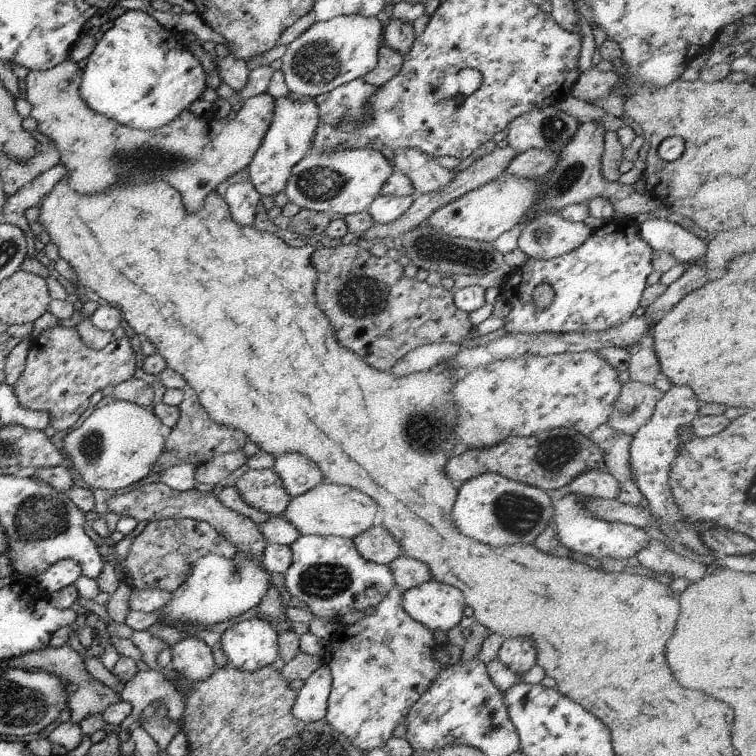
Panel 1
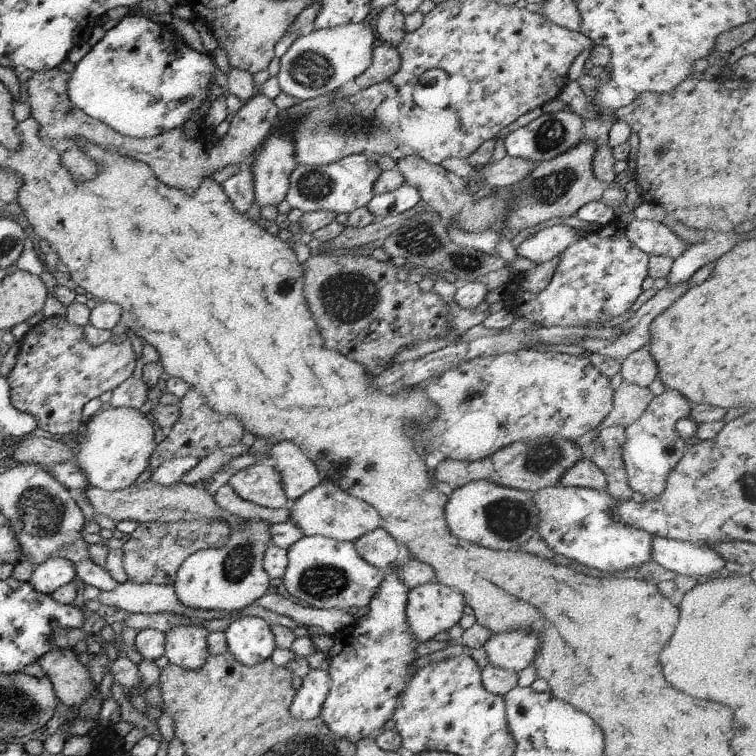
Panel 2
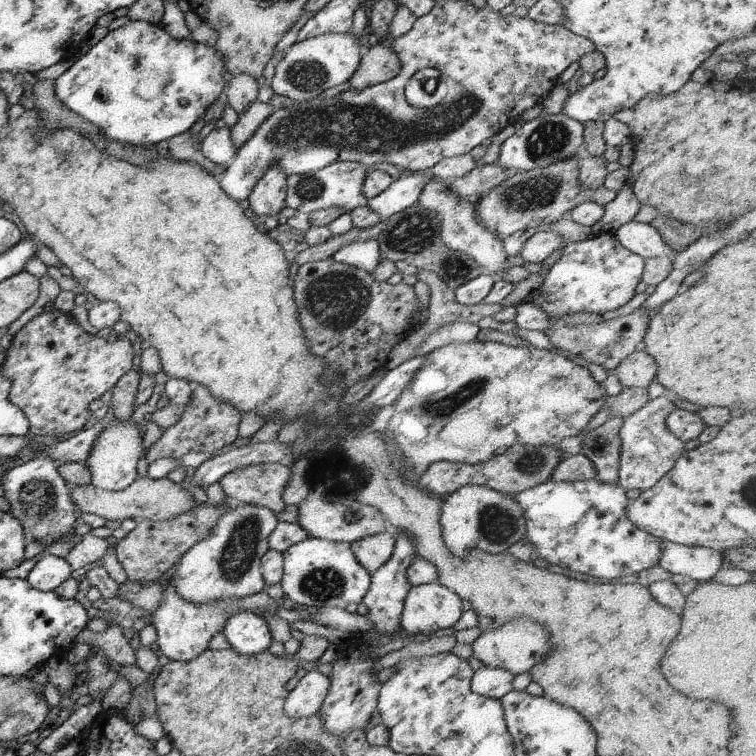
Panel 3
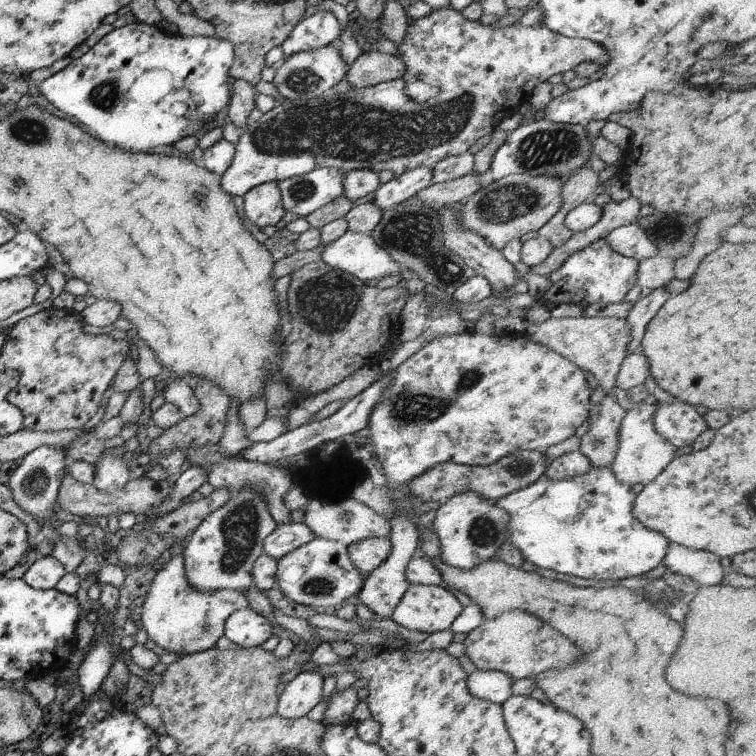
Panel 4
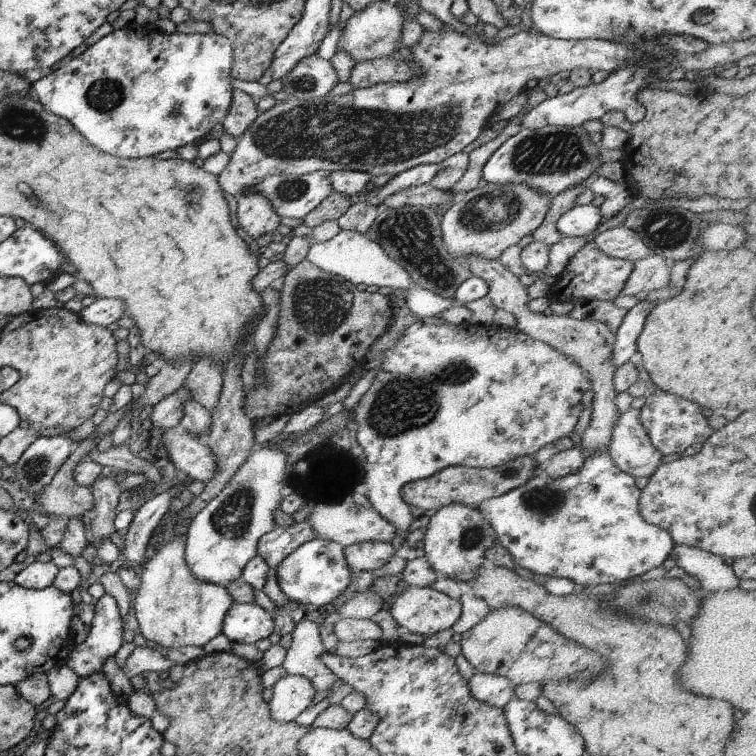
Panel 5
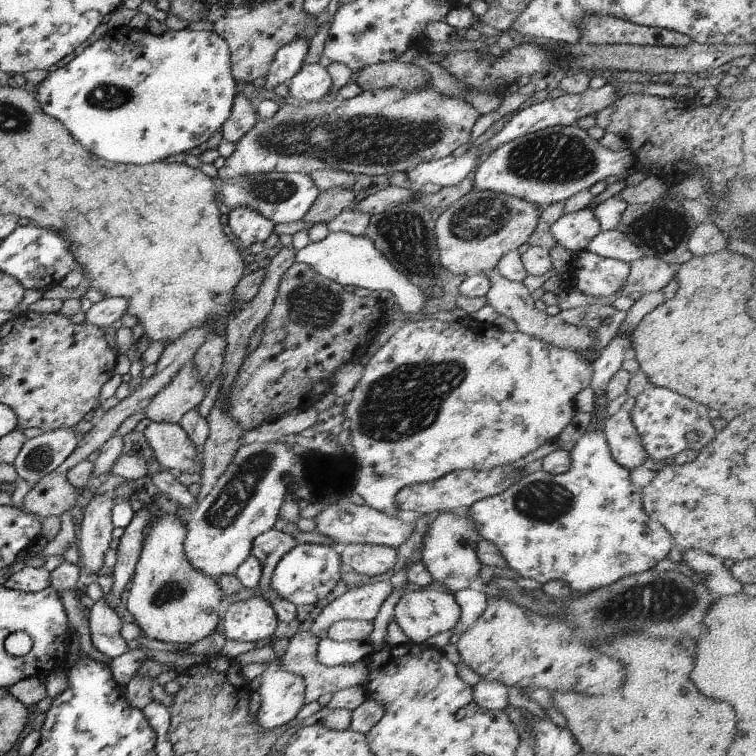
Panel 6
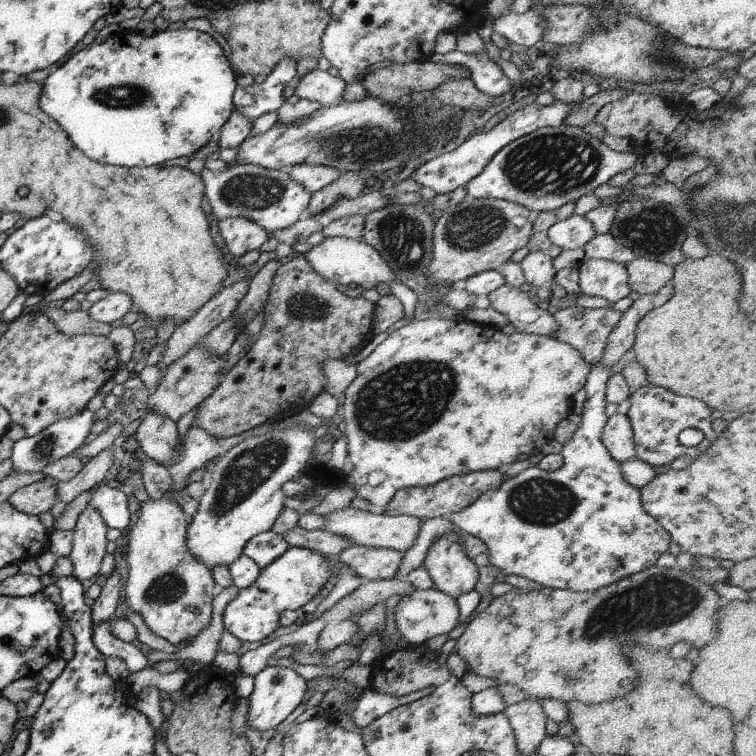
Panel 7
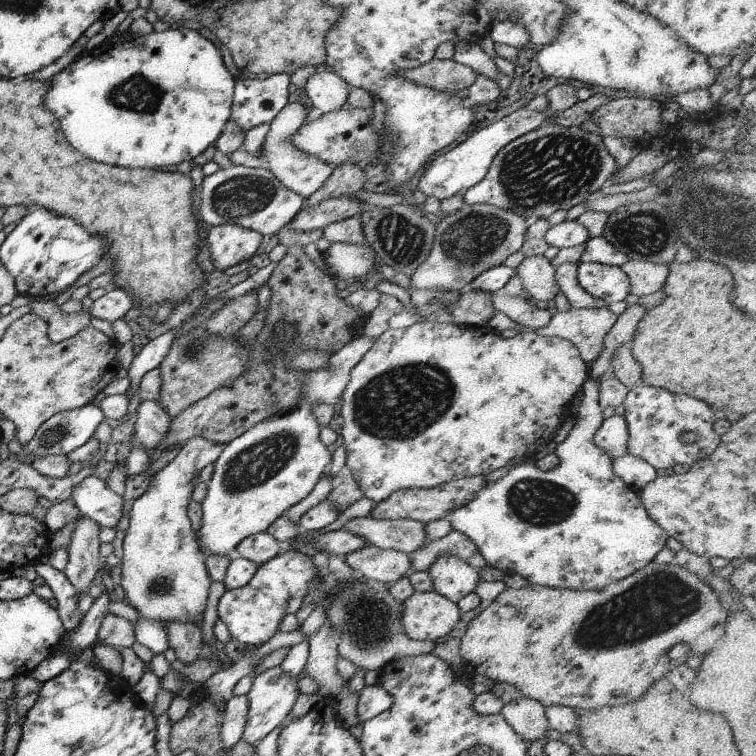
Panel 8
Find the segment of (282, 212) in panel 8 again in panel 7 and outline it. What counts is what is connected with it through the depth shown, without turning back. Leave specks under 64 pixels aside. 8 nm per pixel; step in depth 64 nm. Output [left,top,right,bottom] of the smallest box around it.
[201,164,312,233]

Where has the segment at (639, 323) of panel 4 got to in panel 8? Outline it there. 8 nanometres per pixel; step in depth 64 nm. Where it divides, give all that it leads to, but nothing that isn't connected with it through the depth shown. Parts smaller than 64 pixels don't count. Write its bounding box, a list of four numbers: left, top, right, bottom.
[425,378,669,590]

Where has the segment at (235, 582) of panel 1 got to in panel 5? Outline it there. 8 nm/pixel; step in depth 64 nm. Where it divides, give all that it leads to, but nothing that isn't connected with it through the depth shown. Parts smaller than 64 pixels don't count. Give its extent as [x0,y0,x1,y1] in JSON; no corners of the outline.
[185,443,301,587]

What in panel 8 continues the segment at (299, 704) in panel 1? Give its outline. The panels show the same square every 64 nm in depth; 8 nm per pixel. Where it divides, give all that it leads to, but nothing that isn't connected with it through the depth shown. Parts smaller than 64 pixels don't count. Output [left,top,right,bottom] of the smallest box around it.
[241,665,301,746]

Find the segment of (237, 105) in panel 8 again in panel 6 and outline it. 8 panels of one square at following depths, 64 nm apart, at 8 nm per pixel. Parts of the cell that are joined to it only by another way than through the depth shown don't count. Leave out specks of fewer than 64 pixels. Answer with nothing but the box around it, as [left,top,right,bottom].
[260,38,310,92]

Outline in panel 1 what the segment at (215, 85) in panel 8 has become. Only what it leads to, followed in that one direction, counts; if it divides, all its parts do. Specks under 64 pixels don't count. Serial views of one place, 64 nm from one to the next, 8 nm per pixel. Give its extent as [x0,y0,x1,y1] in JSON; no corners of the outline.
[80,10,206,130]

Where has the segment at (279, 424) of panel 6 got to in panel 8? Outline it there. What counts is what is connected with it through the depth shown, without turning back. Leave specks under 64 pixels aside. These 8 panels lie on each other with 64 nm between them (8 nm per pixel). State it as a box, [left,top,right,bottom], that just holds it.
[122,438,227,629]

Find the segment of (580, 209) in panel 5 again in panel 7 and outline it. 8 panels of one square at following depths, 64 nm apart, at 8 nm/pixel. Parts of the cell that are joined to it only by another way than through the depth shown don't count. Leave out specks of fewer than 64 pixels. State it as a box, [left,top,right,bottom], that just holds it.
[548,213,595,250]

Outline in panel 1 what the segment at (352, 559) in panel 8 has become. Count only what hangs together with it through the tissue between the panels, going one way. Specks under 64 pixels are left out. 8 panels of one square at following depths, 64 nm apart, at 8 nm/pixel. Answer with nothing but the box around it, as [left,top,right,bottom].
[353,524,404,566]

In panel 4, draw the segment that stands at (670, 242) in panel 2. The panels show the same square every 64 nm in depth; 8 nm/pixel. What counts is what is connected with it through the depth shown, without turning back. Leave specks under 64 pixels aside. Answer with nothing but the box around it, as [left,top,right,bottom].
[604,223,659,261]

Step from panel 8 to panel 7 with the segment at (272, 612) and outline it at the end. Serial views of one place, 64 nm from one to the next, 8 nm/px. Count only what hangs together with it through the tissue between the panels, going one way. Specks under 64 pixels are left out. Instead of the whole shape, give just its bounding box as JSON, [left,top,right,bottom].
[224,547,330,644]

